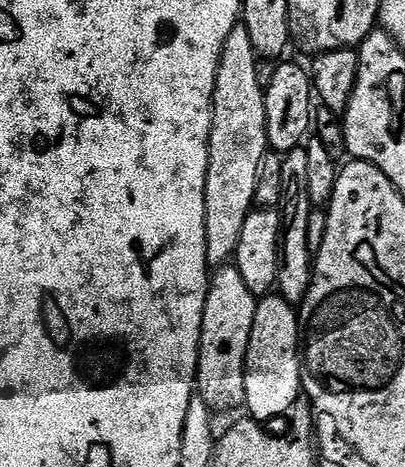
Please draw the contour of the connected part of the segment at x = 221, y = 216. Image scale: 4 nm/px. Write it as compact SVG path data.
M244 25L231 29L221 50L221 64L217 70L217 84L213 94L213 124L209 138L209 168L205 186L205 257L210 268L228 264L236 256L239 233L243 233L243 221L254 210L253 198L257 195L257 178L261 175L261 162L265 151L270 150L265 112L265 92L255 77L259 62L257 51L251 45L251 37Z

